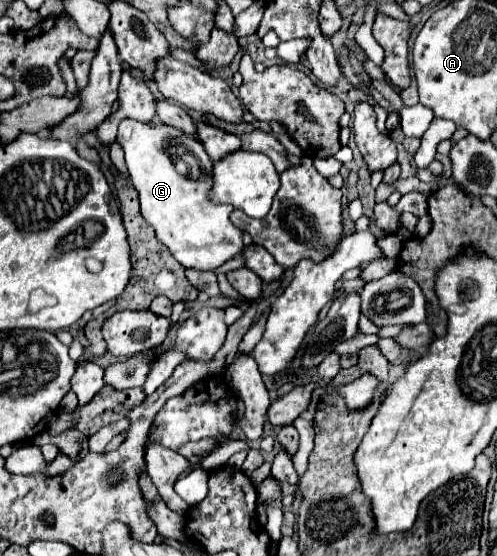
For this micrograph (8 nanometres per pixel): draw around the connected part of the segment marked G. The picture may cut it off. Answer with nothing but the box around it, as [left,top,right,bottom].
[116,119,242,271]

